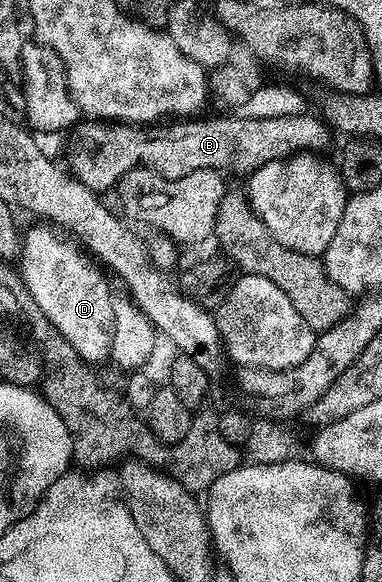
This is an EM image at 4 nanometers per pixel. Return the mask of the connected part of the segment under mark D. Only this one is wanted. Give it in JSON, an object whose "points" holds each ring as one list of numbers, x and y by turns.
{"points":[[40,226,44,227,32,227,23,232,18,261,20,276,38,309,52,322,54,329,74,345,85,363,103,364,111,353,113,300,113,296,108,295,105,272,55,226]]}

